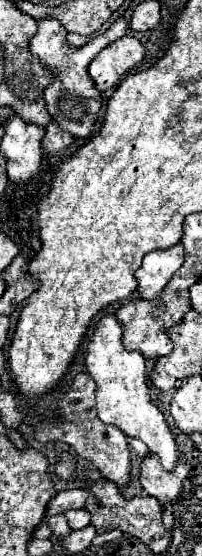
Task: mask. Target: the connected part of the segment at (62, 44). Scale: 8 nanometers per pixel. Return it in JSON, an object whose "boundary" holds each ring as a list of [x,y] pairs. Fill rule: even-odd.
{"boundary":[[[121,16],[117,18],[117,22],[103,34],[99,34],[97,38],[93,38],[91,42],[87,42],[81,48],[71,48],[65,40],[65,28],[59,24],[59,20],[55,18],[43,18],[37,20],[37,32],[29,42],[29,50],[35,58],[41,60],[43,66],[51,68],[51,72],[55,74],[53,82],[47,86],[45,90],[45,104],[47,110],[51,114],[51,118],[69,134],[73,134],[75,138],[89,138],[95,130],[97,118],[99,118],[99,110],[101,110],[101,92],[95,90],[95,84],[91,82],[87,68],[89,62],[111,42],[115,42],[117,38],[125,36],[127,30],[127,20]]]}

